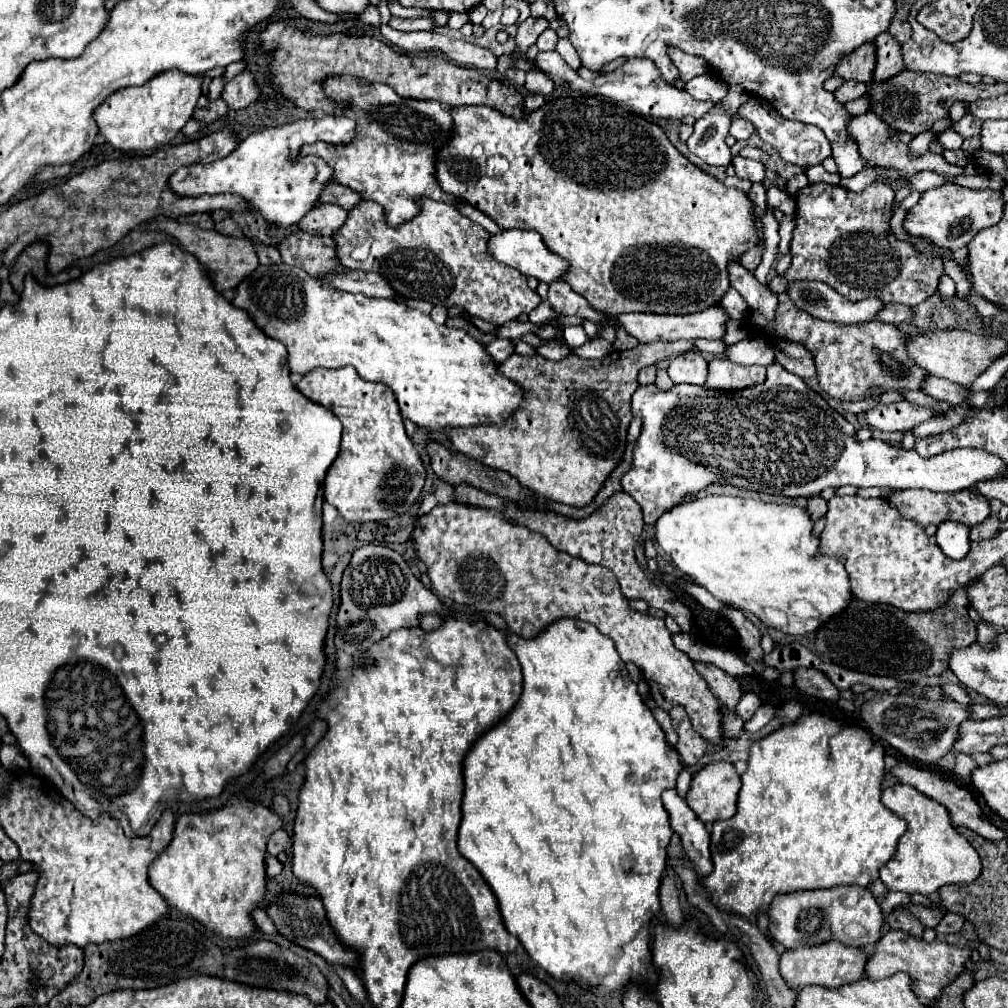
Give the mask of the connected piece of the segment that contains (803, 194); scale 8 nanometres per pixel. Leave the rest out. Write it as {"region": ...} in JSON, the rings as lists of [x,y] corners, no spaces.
{"region":[[[809,183],[807,187],[797,191],[797,197],[799,205],[791,239],[793,259],[789,271],[783,277],[775,277],[769,283],[769,289],[773,293],[785,293],[791,281],[823,281],[849,301],[879,297],[885,303],[903,303],[909,307],[917,307],[937,291],[939,279],[943,275],[943,263],[937,259],[925,259],[923,255],[917,255],[913,247],[909,247],[905,241],[899,241],[889,227],[893,215],[893,197],[895,197],[889,185],[873,183],[861,193],[855,193],[841,185]]]}

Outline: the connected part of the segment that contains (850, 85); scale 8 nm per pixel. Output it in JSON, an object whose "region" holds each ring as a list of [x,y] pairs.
{"region":[[[845,81],[845,83],[835,91],[835,97],[837,97],[837,101],[847,103],[847,101],[853,101],[853,99],[863,97],[865,91],[867,91],[867,85],[865,85],[865,83],[859,83],[859,81]]]}

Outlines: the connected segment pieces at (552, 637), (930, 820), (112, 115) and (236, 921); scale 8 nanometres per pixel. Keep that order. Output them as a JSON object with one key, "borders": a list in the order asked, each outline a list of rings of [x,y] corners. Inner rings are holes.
{"borders":[[[[557,619],[557,623],[551,623],[549,627],[545,627],[545,631],[541,631],[541,635],[537,635],[537,639],[521,639],[519,635],[511,635],[509,637],[509,645],[511,649],[515,651],[519,663],[521,663],[521,669],[523,669],[523,691],[521,691],[521,697],[519,701],[515,703],[515,707],[497,723],[493,725],[491,729],[487,729],[473,745],[471,749],[467,751],[465,759],[463,759],[463,781],[465,781],[465,793],[463,793],[463,819],[461,819],[461,827],[459,827],[459,839],[457,839],[457,847],[459,847],[459,853],[469,859],[477,869],[479,873],[485,877],[485,881],[491,885],[493,893],[497,895],[497,901],[499,901],[499,909],[501,909],[501,915],[503,915],[503,921],[505,921],[505,927],[509,933],[517,935],[521,945],[525,947],[525,951],[529,953],[529,957],[539,965],[543,967],[549,975],[553,975],[555,979],[561,979],[561,981],[581,981],[581,985],[587,985],[587,987],[597,987],[599,991],[605,991],[603,995],[611,993],[613,989],[619,989],[623,991],[625,985],[631,981],[631,979],[637,979],[637,981],[649,981],[653,983],[657,979],[657,973],[653,973],[653,967],[651,967],[651,949],[649,949],[649,925],[651,925],[651,919],[655,917],[655,913],[659,911],[659,883],[661,883],[661,875],[665,871],[665,865],[667,865],[667,845],[669,845],[669,839],[673,835],[671,831],[671,825],[669,825],[669,815],[661,803],[661,793],[667,791],[667,789],[673,789],[675,787],[675,781],[677,781],[677,775],[679,771],[683,769],[681,761],[679,761],[679,753],[671,747],[667,747],[665,743],[665,733],[661,731],[659,723],[655,721],[653,713],[645,707],[645,703],[641,701],[641,695],[637,693],[637,683],[631,681],[627,669],[625,669],[625,663],[621,661],[617,649],[615,649],[615,643],[613,639],[609,639],[607,635],[599,633],[597,627],[593,623],[585,623],[585,621],[579,621],[579,619]],[[623,857],[629,857],[633,859],[633,871],[627,873],[623,867],[621,867],[621,859]]],[[[903,783],[883,789],[881,801],[885,807],[889,807],[907,821],[907,831],[899,839],[895,855],[879,869],[879,879],[889,891],[931,895],[937,893],[943,885],[947,885],[947,881],[973,883],[979,877],[981,861],[977,851],[967,843],[963,835],[955,831],[949,813],[941,803]]],[[[165,71],[149,79],[141,87],[115,91],[95,111],[99,133],[119,151],[153,151],[167,145],[191,119],[197,99],[201,97],[203,75],[181,75],[181,71]]],[[[233,795],[225,807],[221,809],[215,809],[215,811],[207,811],[207,813],[185,813],[177,819],[175,823],[175,831],[173,831],[173,839],[171,843],[167,845],[167,849],[151,863],[149,867],[149,881],[151,885],[165,897],[165,901],[171,905],[171,907],[177,907],[183,915],[189,915],[197,921],[201,921],[205,927],[213,929],[215,933],[219,933],[221,937],[227,937],[227,939],[247,939],[253,931],[255,931],[255,923],[251,919],[251,911],[259,905],[259,901],[263,899],[265,895],[265,845],[267,845],[267,839],[269,835],[275,831],[275,829],[281,829],[281,819],[267,807],[263,807],[261,803],[253,803],[253,801],[247,801],[243,795]]]]}

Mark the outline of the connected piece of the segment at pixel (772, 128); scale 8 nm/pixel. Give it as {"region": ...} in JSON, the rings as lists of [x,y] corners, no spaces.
{"region":[[[751,97],[745,105],[741,105],[741,109],[735,115],[749,119],[755,125],[755,131],[759,133],[759,137],[765,143],[769,143],[781,155],[781,159],[787,163],[809,167],[809,165],[821,163],[825,157],[831,157],[831,145],[829,145],[829,141],[821,129],[817,129],[813,125],[783,119],[773,107],[769,107],[769,103],[763,103],[763,99]]]}

